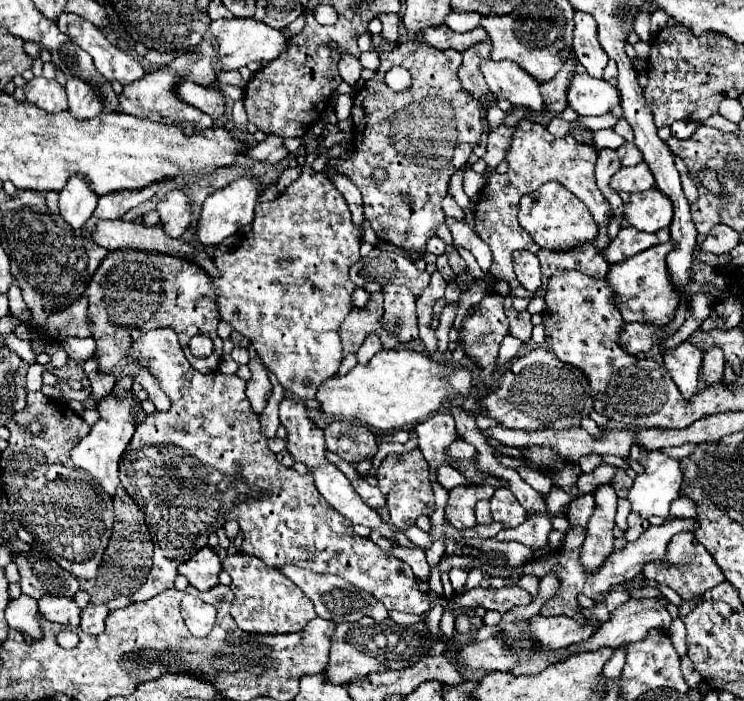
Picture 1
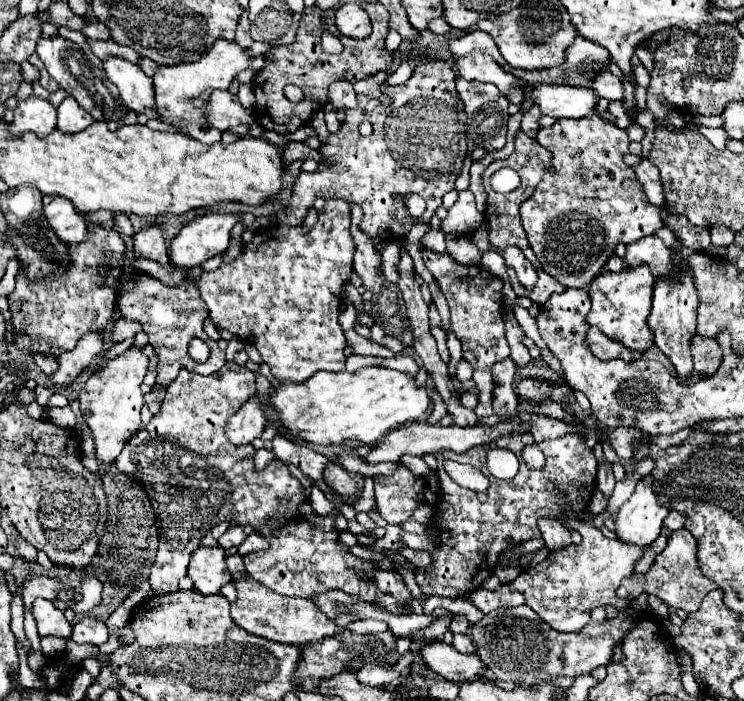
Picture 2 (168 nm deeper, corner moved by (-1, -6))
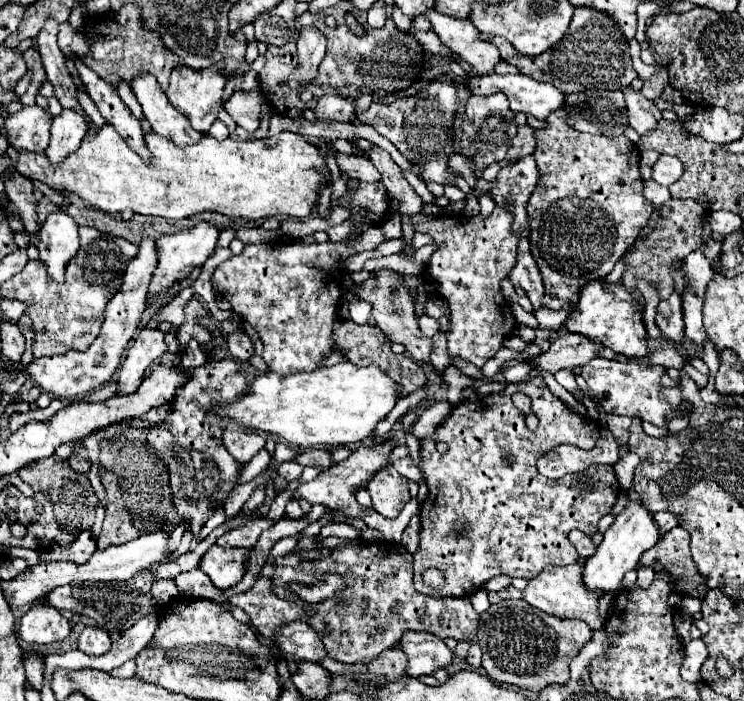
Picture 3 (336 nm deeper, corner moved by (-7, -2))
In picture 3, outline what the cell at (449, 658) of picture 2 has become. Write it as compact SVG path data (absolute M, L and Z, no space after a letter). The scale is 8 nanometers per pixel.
M409 630L401 636L397 648L407 656L405 672L415 678L421 674L433 674L437 668L445 668L453 660L453 652L445 642L429 632Z

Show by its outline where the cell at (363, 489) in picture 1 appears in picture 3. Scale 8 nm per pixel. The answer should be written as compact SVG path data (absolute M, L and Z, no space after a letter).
M307 448L297 454L295 462L301 466L315 466L319 470L329 470L331 468L331 454L323 448Z

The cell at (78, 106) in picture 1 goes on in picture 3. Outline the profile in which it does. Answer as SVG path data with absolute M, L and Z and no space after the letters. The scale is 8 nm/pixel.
M63 110L51 122L51 142L45 148L45 156L51 164L61 162L73 154L87 134L87 120L73 110Z

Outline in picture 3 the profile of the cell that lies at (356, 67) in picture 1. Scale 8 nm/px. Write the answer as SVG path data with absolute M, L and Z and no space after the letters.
M337 94L323 96L315 106L315 116L319 122L349 122L353 118L353 100L341 98Z

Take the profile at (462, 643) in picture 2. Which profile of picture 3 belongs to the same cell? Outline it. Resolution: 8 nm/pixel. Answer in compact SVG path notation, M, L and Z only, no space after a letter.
M473 642L473 644L469 646L469 652L467 652L465 662L467 662L471 668L479 668L479 666L481 666L481 648L479 648L477 642Z

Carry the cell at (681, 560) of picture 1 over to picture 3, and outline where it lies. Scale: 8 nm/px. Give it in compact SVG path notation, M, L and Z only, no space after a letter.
M681 526L665 532L657 546L643 554L639 564L651 566L653 570L665 568L675 578L675 592L679 596L703 598L707 592L705 580L697 572L697 566L689 554L689 532Z

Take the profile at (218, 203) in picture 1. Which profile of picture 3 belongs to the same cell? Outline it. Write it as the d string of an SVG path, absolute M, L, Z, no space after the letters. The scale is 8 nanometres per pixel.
M201 222L191 230L183 230L171 236L163 236L157 240L157 268L153 270L153 278L149 282L149 290L147 290L147 304L155 304L157 298L165 296L167 290L171 286L175 286L179 280L187 278L193 268L203 266L203 262L211 256L211 252L217 248L217 238L219 238L219 230L215 224L211 222Z

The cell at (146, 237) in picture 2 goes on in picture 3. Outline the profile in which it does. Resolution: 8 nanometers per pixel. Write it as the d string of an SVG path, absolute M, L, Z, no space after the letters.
M145 238L139 244L139 254L129 262L125 270L123 284L119 288L119 294L111 298L111 302L105 308L105 322L101 326L101 334L95 338L95 342L85 350L85 352L69 352L63 356L53 356L53 358L33 358L27 366L25 372L31 376L33 384L39 386L43 392L51 396L61 396L67 400L75 400L81 396L87 396L83 392L91 392L105 382L111 380L115 368L119 366L121 354L127 348L127 344L137 336L141 314L145 310L145 294L147 294L147 284L149 278L153 276L157 262L157 248L155 240Z

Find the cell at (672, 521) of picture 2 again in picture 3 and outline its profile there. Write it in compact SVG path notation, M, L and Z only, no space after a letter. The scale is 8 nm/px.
M657 512L657 514L653 514L653 520L661 528L661 532L669 532L671 528L675 528L679 524L677 518L673 514L669 514L669 512Z

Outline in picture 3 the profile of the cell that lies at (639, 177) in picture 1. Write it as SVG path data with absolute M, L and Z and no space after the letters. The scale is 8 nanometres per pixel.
M661 156L657 160L657 164L653 166L653 180L663 186L677 182L681 178L681 174L683 174L683 164L675 156Z

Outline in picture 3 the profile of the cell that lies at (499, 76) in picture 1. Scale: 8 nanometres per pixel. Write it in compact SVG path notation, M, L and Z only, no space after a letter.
M429 10L425 17L430 21L432 31L437 32L441 42L451 48L461 60L473 66L475 74L491 74L501 60L495 44L481 40L479 30L469 20L449 18L449 16Z

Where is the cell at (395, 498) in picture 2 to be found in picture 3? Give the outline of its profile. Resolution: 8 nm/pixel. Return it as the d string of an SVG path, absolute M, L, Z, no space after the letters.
M387 466L381 470L381 474L375 474L377 478L373 478L365 490L369 490L371 494L371 502L373 508L385 516L385 518L395 518L403 506L411 500L409 496L409 488L407 488L407 478L397 474L397 470L393 466Z

